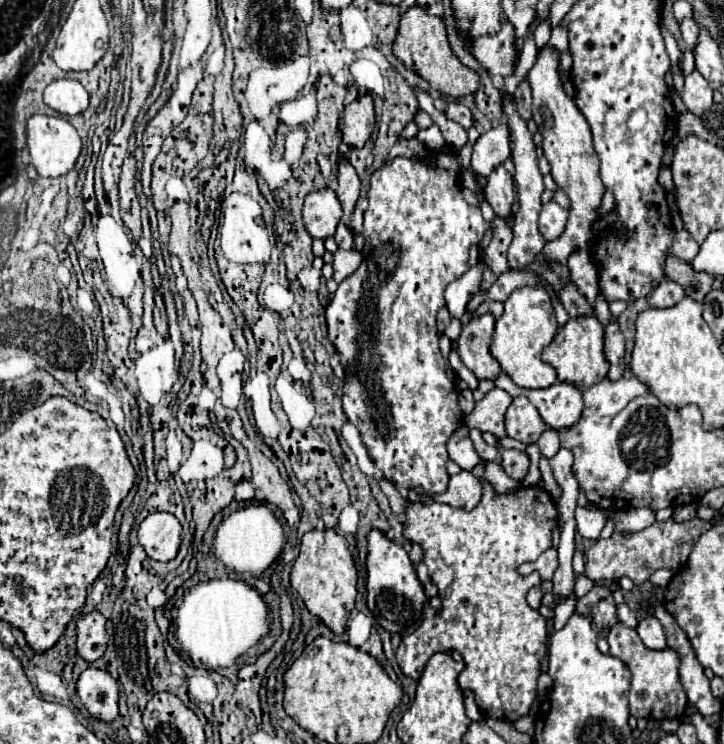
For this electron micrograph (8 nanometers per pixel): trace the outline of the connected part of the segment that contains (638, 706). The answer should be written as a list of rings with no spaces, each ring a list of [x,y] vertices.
[[[620,622],[610,628],[608,634],[610,654],[614,658],[620,658],[628,670],[632,672],[630,682],[630,714],[636,718],[654,718],[654,720],[672,720],[682,718],[688,706],[686,692],[682,690],[682,682],[678,676],[680,670],[680,654],[674,648],[666,650],[650,650],[642,644],[634,628],[622,626]]]

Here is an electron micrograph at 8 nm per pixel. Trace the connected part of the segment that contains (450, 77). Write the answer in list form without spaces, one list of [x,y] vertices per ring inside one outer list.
[[[412,6],[400,20],[398,38],[394,42],[394,54],[400,60],[410,60],[416,74],[420,74],[434,90],[450,96],[462,98],[468,94],[476,94],[480,88],[480,76],[472,68],[464,66],[450,48],[444,18],[430,16],[420,6]]]

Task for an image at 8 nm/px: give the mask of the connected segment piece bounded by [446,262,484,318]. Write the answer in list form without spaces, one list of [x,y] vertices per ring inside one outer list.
[[[478,262],[464,276],[460,276],[452,284],[448,284],[448,288],[446,288],[446,306],[448,306],[448,310],[450,310],[452,316],[460,318],[466,312],[466,304],[470,302],[472,294],[480,286],[482,270],[484,270],[484,264]]]

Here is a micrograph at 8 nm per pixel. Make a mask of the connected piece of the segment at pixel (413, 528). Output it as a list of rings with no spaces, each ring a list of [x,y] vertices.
[[[482,480],[482,500],[480,500],[480,504],[478,504],[472,512],[464,512],[464,510],[452,508],[452,506],[448,506],[448,504],[438,504],[438,502],[432,502],[432,504],[406,502],[406,512],[404,512],[404,516],[406,516],[406,520],[404,520],[404,538],[410,540],[410,542],[414,542],[414,544],[420,544],[420,546],[424,548],[424,564],[426,564],[426,568],[428,568],[428,576],[430,576],[432,584],[436,584],[436,588],[438,588],[438,596],[440,596],[440,600],[442,600],[442,612],[440,612],[440,616],[436,616],[435,610],[430,606],[424,609],[423,616],[426,622],[422,622],[422,624],[414,630],[414,634],[406,636],[406,638],[402,640],[402,644],[398,646],[396,660],[398,660],[400,670],[402,670],[408,678],[418,680],[418,678],[422,676],[422,672],[424,672],[424,666],[426,666],[428,658],[434,656],[436,650],[456,650],[456,652],[464,658],[464,672],[460,672],[460,688],[464,688],[464,690],[468,688],[468,690],[474,692],[476,704],[478,704],[480,712],[482,712],[486,718],[502,718],[502,720],[514,722],[516,718],[528,714],[528,712],[530,712],[530,706],[532,706],[532,702],[536,700],[536,694],[538,694],[538,690],[536,690],[536,680],[538,680],[538,676],[540,676],[540,662],[542,662],[542,658],[546,656],[546,650],[548,650],[548,648],[546,648],[546,620],[526,604],[526,594],[528,594],[528,590],[534,588],[536,584],[540,584],[542,578],[540,578],[540,574],[538,574],[536,570],[534,570],[532,574],[528,574],[528,576],[522,576],[522,574],[518,572],[518,566],[524,564],[524,562],[534,562],[544,550],[548,550],[548,548],[552,546],[552,532],[554,532],[556,528],[562,528],[560,512],[558,512],[558,506],[554,504],[552,496],[550,496],[542,486],[522,486],[522,488],[518,488],[518,490],[508,492],[508,494],[500,494],[500,492],[494,490],[494,486],[492,486],[490,482]]]

